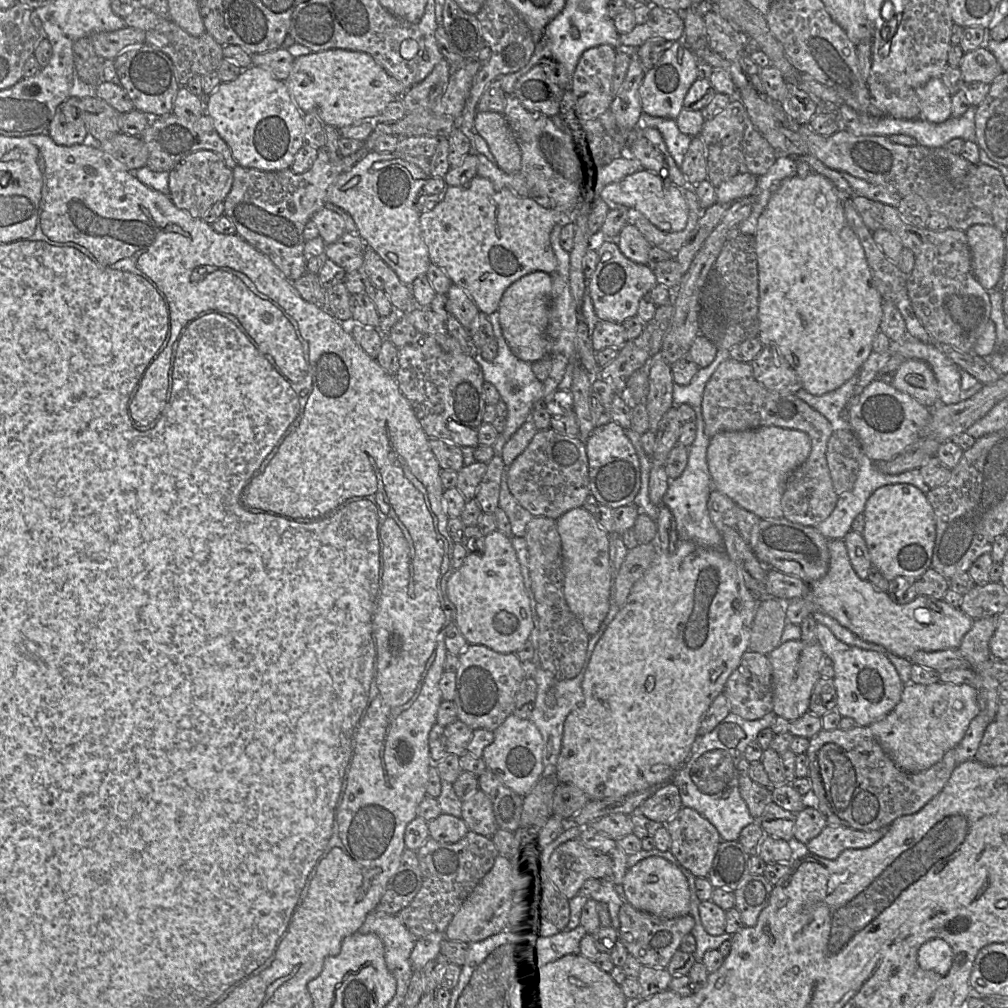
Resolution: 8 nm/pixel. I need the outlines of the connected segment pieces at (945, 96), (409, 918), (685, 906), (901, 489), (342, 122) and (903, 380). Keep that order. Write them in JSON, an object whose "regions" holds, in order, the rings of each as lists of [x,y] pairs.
{"regions":[[[[932,78],[925,83],[918,90],[918,98],[921,113],[917,119],[939,124],[951,117],[952,97],[941,78]]],[[[472,831],[455,843],[439,843],[428,838],[416,850],[421,887],[410,904],[397,914],[401,923],[418,939],[433,932],[443,933],[463,901],[492,868],[497,855],[491,837]]],[[[648,857],[628,869],[622,882],[624,900],[634,908],[663,919],[690,914],[690,891],[685,875],[668,860]]],[[[909,483],[887,484],[868,498],[862,532],[873,567],[891,581],[898,576],[916,580],[931,567],[936,539],[933,508],[926,494]]],[[[346,49],[311,52],[295,58],[292,70],[283,82],[303,114],[313,114],[324,125],[336,129],[373,121],[390,102],[400,99],[408,89],[388,75],[369,54]]],[[[905,359],[891,384],[927,407],[939,405],[938,384],[931,367],[922,360]]]]}

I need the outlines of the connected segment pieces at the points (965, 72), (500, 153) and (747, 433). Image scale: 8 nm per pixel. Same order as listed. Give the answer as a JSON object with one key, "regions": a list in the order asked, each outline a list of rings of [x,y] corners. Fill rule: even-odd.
{"regions":[[[[983,46],[966,52],[959,68],[966,84],[975,81],[991,84],[1003,73],[997,58]]],[[[475,112],[471,130],[478,134],[494,157],[494,164],[506,173],[515,173],[521,168],[521,152],[502,113]]],[[[763,426],[714,435],[707,448],[707,463],[716,490],[760,519],[775,519],[783,517],[781,499],[789,476],[810,452],[811,440],[805,432]]]]}

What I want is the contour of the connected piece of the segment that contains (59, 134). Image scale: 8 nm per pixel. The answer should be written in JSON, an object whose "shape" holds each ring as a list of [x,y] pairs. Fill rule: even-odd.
{"shape":[[[70,96],[56,109],[48,128],[48,135],[58,145],[82,144],[86,139],[88,132],[80,113],[79,101],[79,97]]]}

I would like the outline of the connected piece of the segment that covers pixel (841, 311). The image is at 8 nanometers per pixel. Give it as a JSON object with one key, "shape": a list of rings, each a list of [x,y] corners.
{"shape":[[[812,172],[807,177],[798,175],[781,181],[771,194],[767,206],[759,217],[755,233],[756,254],[759,273],[759,335],[761,343],[777,347],[782,356],[794,369],[802,383],[802,389],[808,393],[821,396],[831,392],[847,382],[863,365],[873,351],[873,341],[880,332],[883,319],[883,298],[878,291],[868,265],[865,251],[855,234],[848,225],[844,211],[844,197],[835,185],[825,176]]]}

